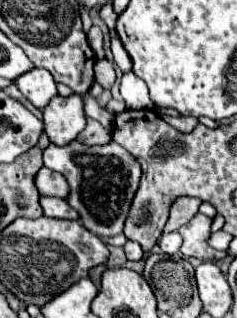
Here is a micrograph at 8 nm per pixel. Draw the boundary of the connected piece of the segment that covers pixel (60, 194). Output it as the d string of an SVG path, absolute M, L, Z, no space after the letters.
M42 168L36 174L36 186L42 196L56 196L56 198L68 198L68 182L58 172L52 172L48 168Z

